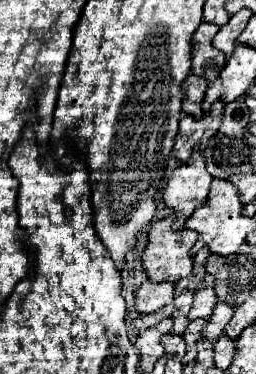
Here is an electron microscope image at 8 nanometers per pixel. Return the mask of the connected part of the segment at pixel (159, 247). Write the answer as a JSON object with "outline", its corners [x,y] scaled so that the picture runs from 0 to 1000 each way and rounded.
{"outline":[[[684,572],[590,599],[582,647],[551,684],[559,722],[590,754],[691,754],[746,733],[754,690],[738,684],[738,668],[770,642],[770,620],[676,620],[676,583]]]}

